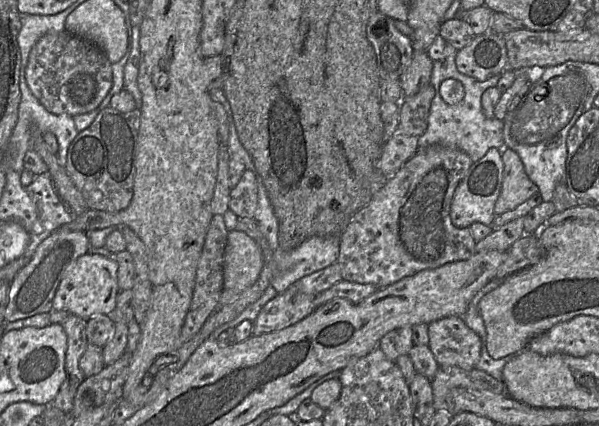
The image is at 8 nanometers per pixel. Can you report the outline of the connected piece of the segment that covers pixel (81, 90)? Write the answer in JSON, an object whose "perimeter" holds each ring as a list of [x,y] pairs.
{"perimeter":[[[49,32],[30,51],[25,69],[27,85],[51,113],[75,116],[96,109],[112,87],[112,63],[91,41],[64,32]]]}

